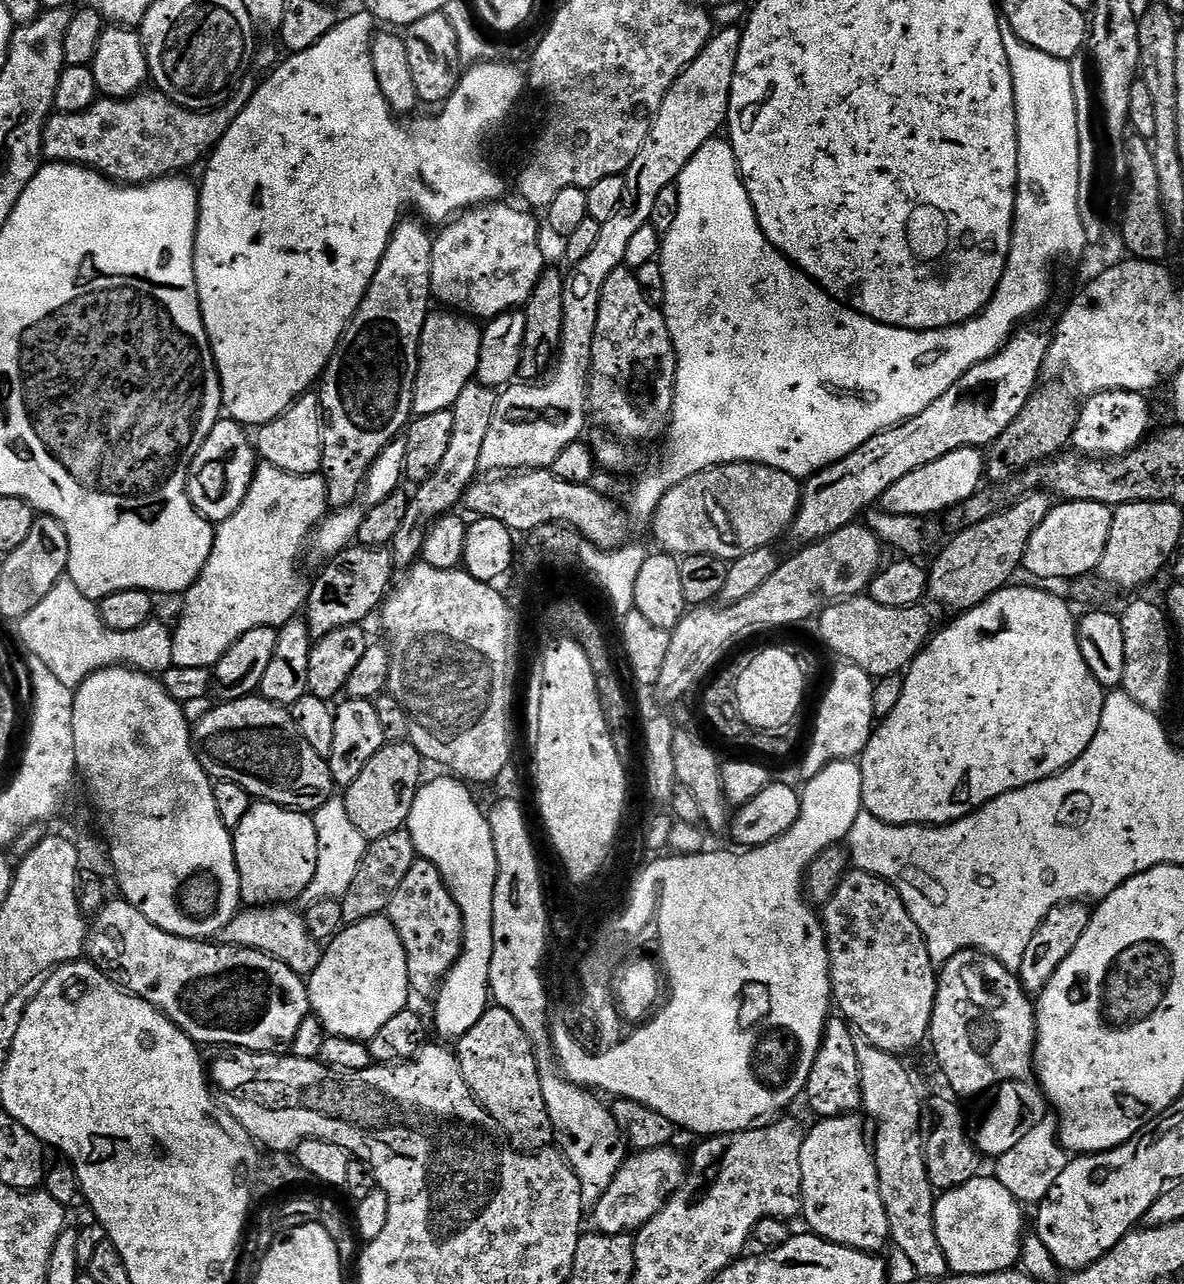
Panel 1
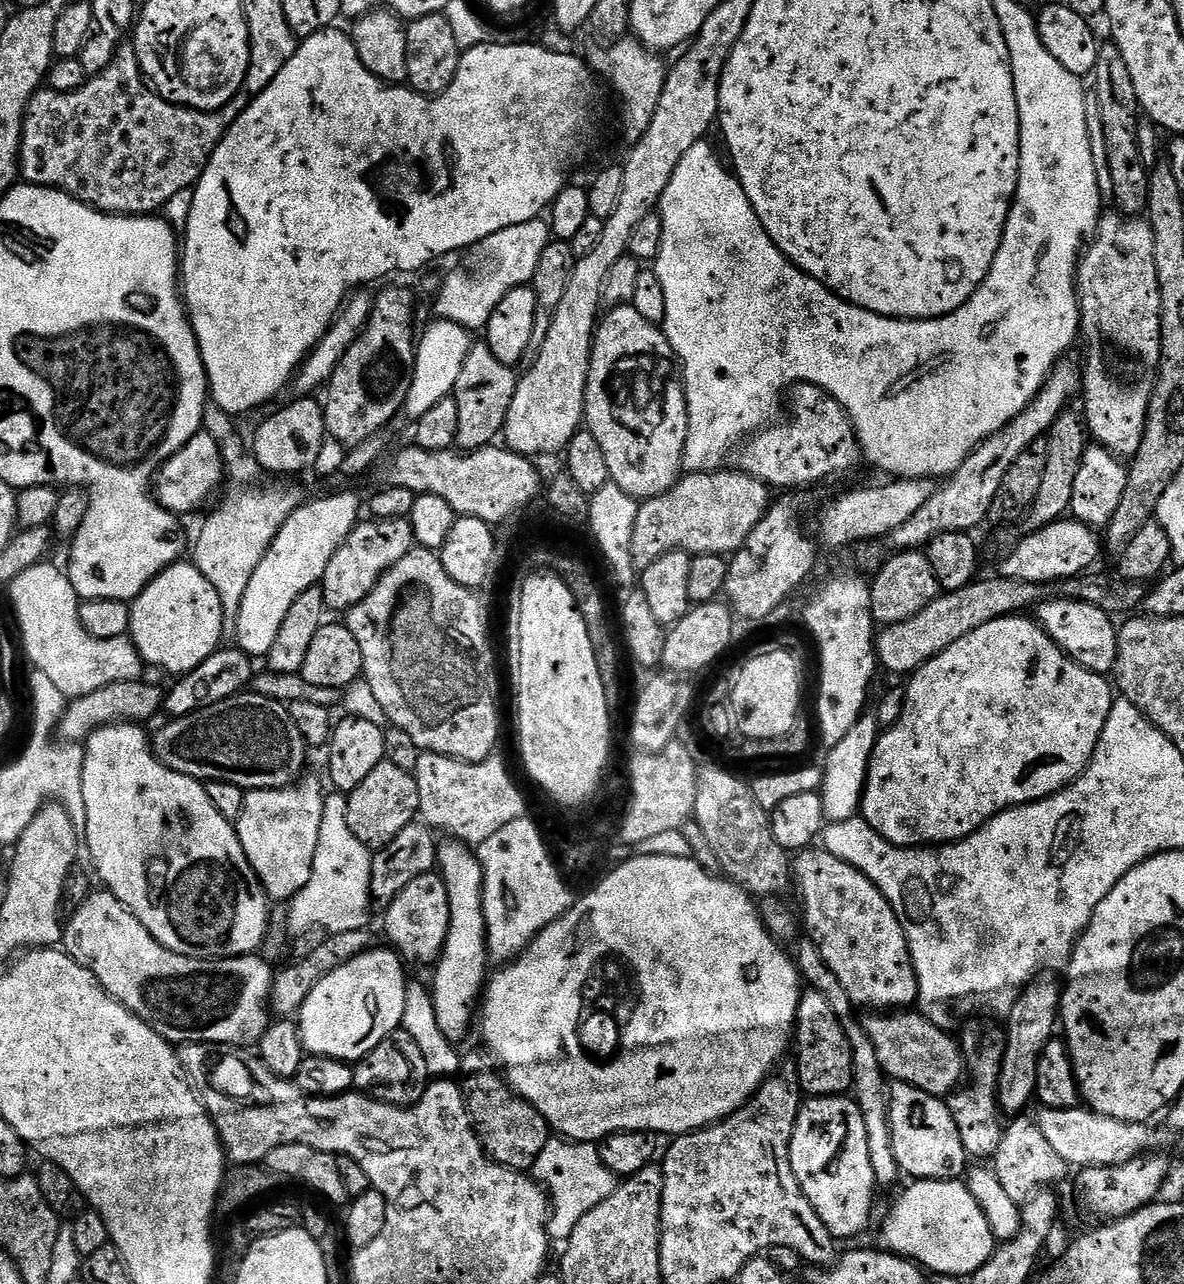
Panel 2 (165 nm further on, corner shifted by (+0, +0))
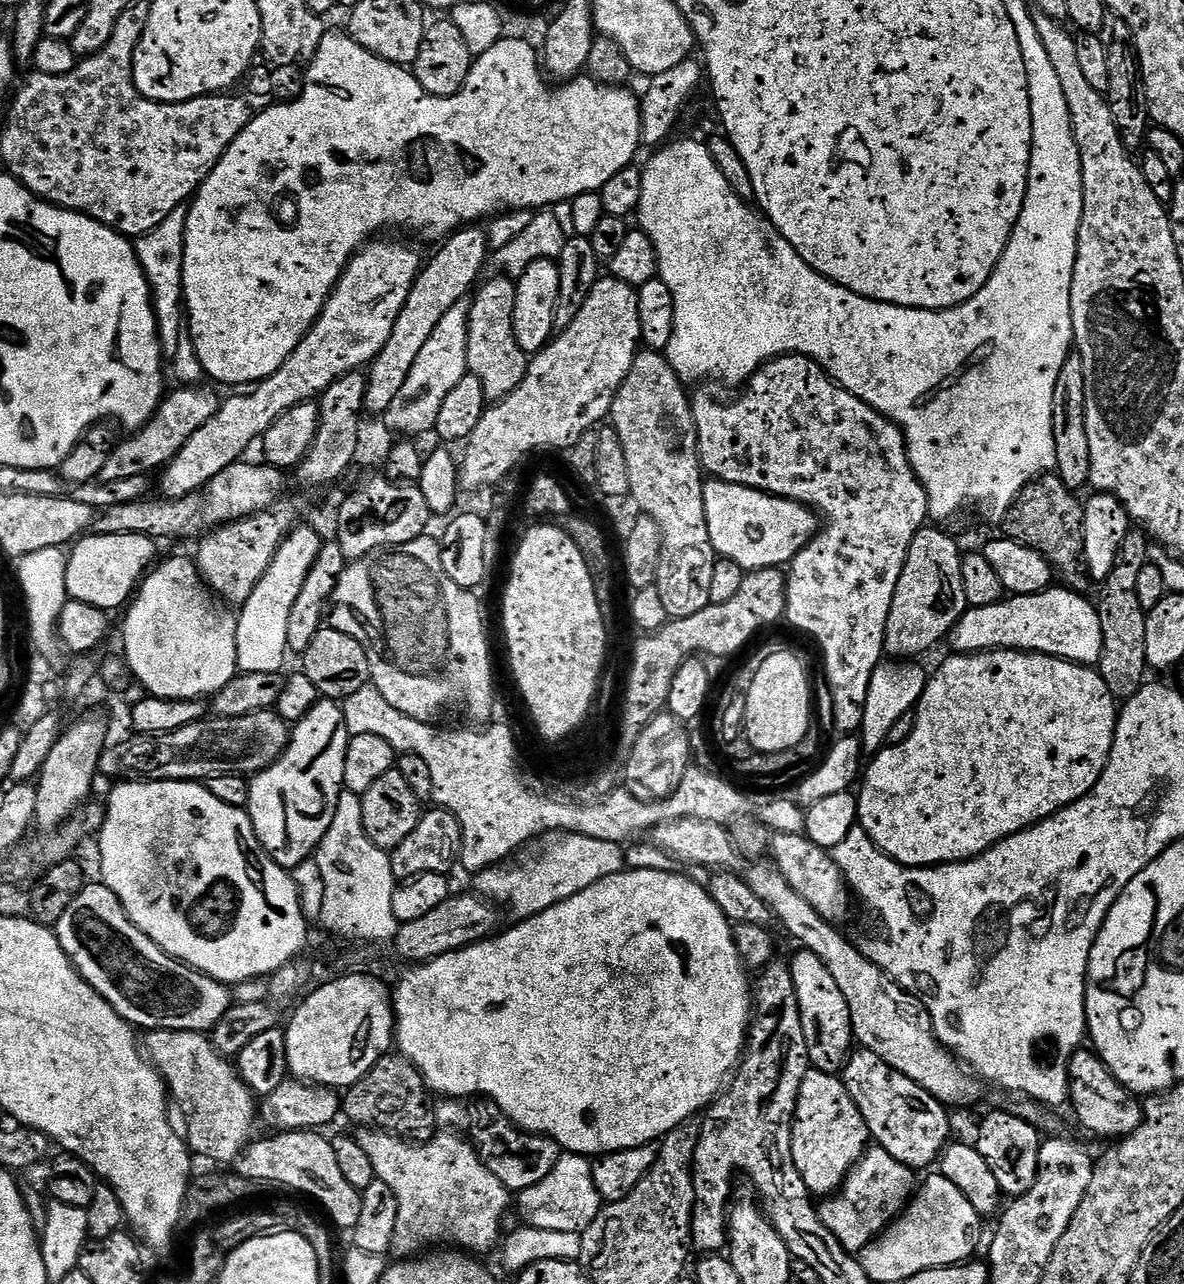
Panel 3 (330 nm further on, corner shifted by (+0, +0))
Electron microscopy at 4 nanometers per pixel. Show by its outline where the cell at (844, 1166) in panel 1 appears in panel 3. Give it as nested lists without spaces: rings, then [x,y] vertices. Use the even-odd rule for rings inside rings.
[[[809,1070],[800,1087],[796,1103],[796,1116],[792,1120],[792,1154],[793,1164],[797,1168],[798,1174],[805,1180],[811,1195],[816,1198],[818,1196],[827,1198],[839,1192],[840,1185],[848,1177],[848,1172],[864,1155],[869,1140],[866,1122],[862,1118],[858,1106],[854,1106],[843,1079],[836,1074]]]

